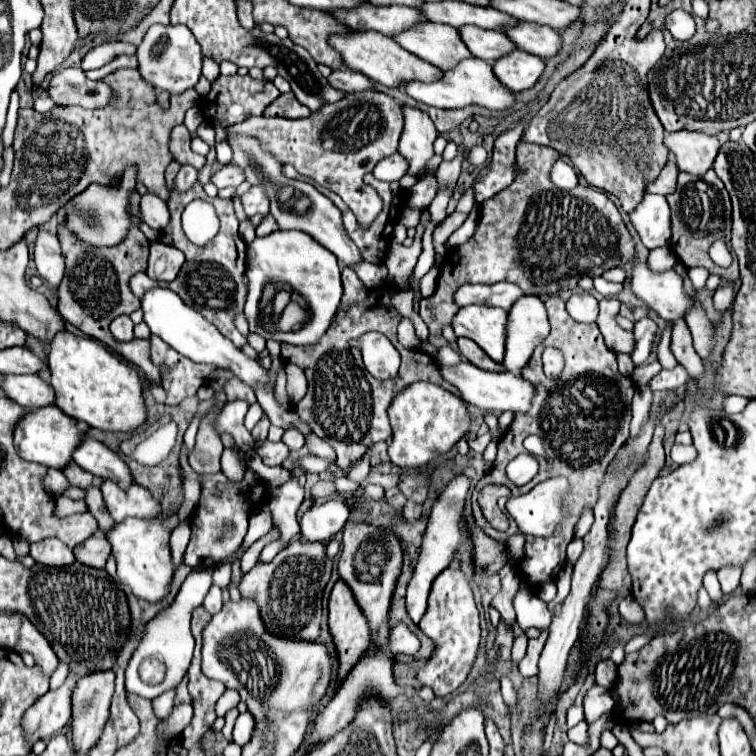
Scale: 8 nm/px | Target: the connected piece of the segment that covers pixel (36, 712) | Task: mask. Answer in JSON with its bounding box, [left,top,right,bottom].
[22,673,78,747]

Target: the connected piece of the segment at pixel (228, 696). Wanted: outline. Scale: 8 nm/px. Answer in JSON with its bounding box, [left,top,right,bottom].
[216,689,240,717]

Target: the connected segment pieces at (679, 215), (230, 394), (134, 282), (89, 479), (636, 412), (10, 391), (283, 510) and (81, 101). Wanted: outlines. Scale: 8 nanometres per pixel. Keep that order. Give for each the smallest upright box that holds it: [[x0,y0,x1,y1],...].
[[666,171,740,281],[224,377,256,403],[130,161,246,347],[64,461,102,489],[630,385,652,435],[2,375,56,409],[260,477,304,561],[48,67,112,109]]

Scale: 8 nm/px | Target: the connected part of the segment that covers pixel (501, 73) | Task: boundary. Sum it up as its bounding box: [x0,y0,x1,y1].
[494,51,544,93]

